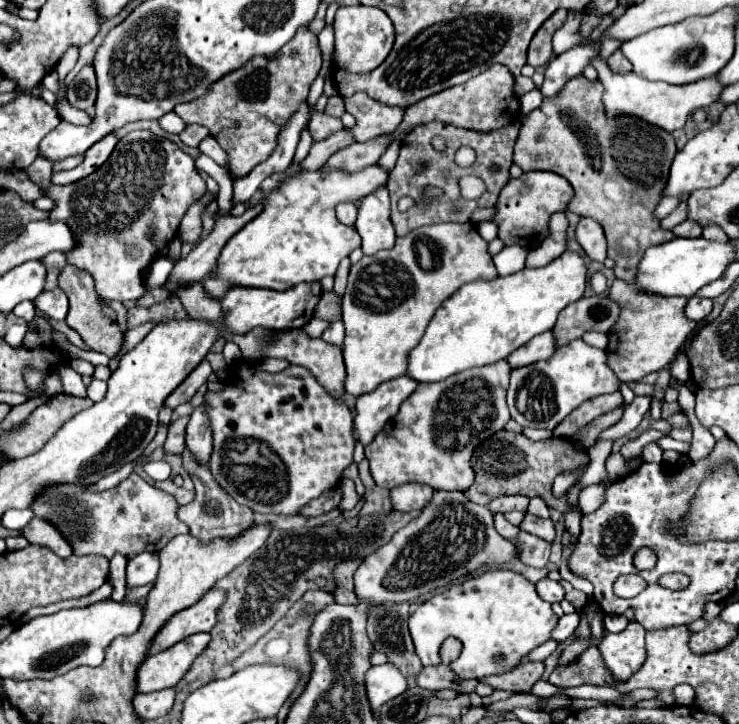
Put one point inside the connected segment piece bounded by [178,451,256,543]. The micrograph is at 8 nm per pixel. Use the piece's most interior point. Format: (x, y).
(213, 514)

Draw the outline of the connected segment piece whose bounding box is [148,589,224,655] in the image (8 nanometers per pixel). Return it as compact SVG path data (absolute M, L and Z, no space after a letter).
M210 589L198 603L186 607L186 611L178 611L168 623L164 623L164 629L156 633L156 639L152 639L148 653L156 655L194 633L210 631L216 623L216 609L222 601L224 593Z

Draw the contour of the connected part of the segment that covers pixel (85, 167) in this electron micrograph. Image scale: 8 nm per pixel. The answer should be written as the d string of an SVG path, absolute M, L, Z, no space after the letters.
M114 133L112 135L106 135L104 139L100 139L100 143L94 143L84 153L84 161L78 167L74 167L70 171L60 171L60 173L52 175L52 181L54 183L60 183L60 185L62 183L66 185L66 183L74 183L74 181L78 181L82 177L88 177L90 173L94 173L110 157L110 153L116 147L116 143L118 143L118 139L116 139Z

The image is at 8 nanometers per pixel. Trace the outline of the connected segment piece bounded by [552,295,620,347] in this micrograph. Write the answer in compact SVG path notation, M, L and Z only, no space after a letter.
M592 295L582 297L576 303L570 303L560 311L558 321L552 329L556 347L582 337L586 331L606 333L614 325L618 313L620 313L618 305L608 297Z

